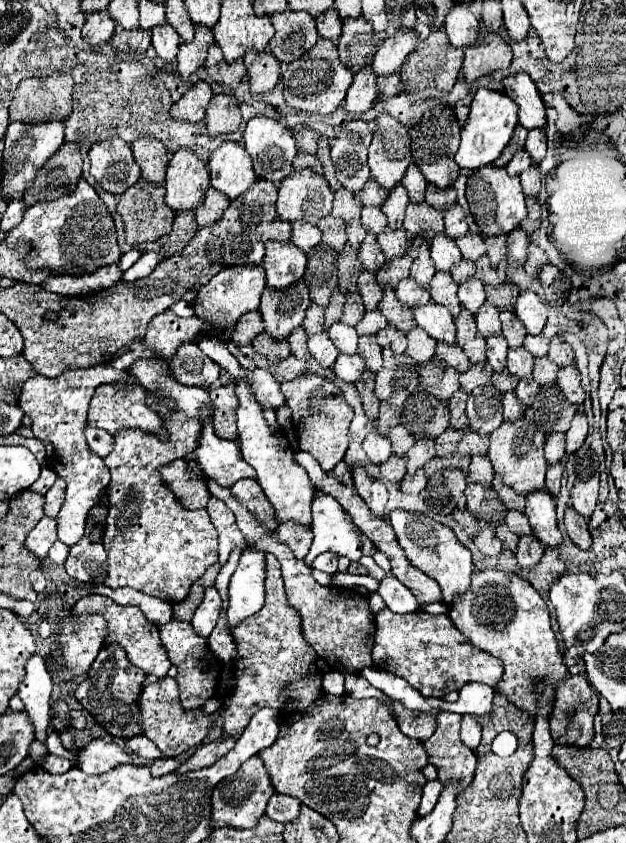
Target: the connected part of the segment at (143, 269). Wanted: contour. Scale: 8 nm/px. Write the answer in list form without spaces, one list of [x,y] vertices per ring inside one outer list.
[[[146,252],[134,266],[130,266],[126,272],[124,272],[124,276],[122,276],[122,280],[126,280],[126,282],[134,282],[134,280],[138,280],[138,278],[144,278],[144,276],[148,276],[150,272],[154,272],[154,268],[158,266],[158,262],[160,262],[160,256],[158,256],[158,252]]]

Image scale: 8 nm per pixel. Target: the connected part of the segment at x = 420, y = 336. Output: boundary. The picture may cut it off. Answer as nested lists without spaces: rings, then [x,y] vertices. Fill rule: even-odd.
[[[418,326],[410,328],[406,352],[416,362],[428,362],[434,356],[434,348],[436,348],[436,340],[432,336],[426,336],[426,332],[422,332],[422,328],[418,328]]]

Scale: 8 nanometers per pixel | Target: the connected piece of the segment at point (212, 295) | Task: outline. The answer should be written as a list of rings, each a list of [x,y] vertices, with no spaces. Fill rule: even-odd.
[[[230,266],[230,268],[222,268],[208,284],[204,284],[194,300],[194,312],[196,316],[202,316],[206,326],[204,326],[204,334],[216,336],[224,342],[230,340],[236,320],[252,310],[258,310],[260,306],[260,294],[266,286],[266,272],[262,272],[262,266]],[[224,320],[224,328],[218,330],[216,322]]]

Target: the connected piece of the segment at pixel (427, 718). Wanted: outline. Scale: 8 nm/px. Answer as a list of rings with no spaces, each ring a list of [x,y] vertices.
[[[390,700],[394,714],[396,714],[396,722],[400,726],[400,730],[410,736],[410,738],[418,738],[418,740],[428,740],[434,730],[436,730],[436,716],[438,712],[442,712],[440,708],[432,708],[428,712],[420,712],[420,710],[410,710],[406,708],[402,702],[398,700]]]

